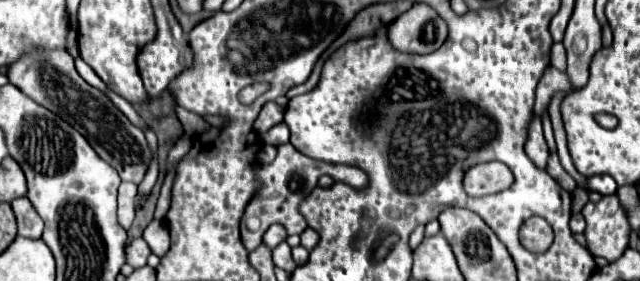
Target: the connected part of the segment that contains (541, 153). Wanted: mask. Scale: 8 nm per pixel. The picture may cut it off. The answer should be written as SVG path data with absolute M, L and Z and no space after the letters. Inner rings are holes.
M533 117L533 123L529 127L529 137L527 137L527 143L525 143L525 153L527 153L527 157L531 157L531 161L539 169L547 169L549 149L547 149L545 137L543 137L543 129L541 129L539 117Z

